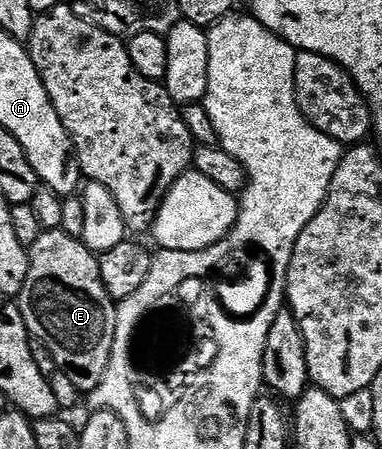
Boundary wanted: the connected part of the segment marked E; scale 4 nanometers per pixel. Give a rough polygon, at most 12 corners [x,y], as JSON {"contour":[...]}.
{"contour":[[60,229],[29,246],[18,310],[88,395],[118,306],[98,257]]}

